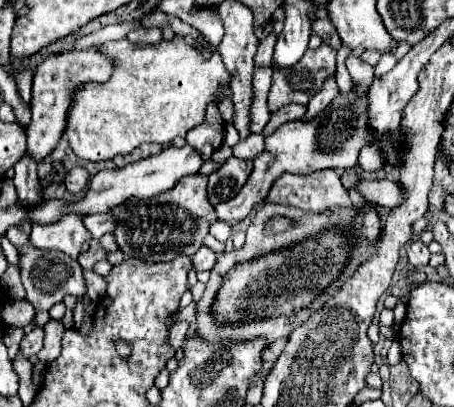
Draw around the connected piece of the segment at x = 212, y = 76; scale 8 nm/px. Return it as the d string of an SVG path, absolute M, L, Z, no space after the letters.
M174 35L170 41L162 39L158 45L144 45L140 49L128 39L122 39L102 45L102 53L110 55L116 61L114 73L108 83L90 83L76 91L64 131L74 153L82 159L106 161L116 155L128 155L142 143L164 145L176 137L184 137L190 129L204 121L206 105L220 103L222 99L230 97L230 71L224 69L220 53L216 51L212 53L212 57L204 59L200 49L188 45L184 37Z

